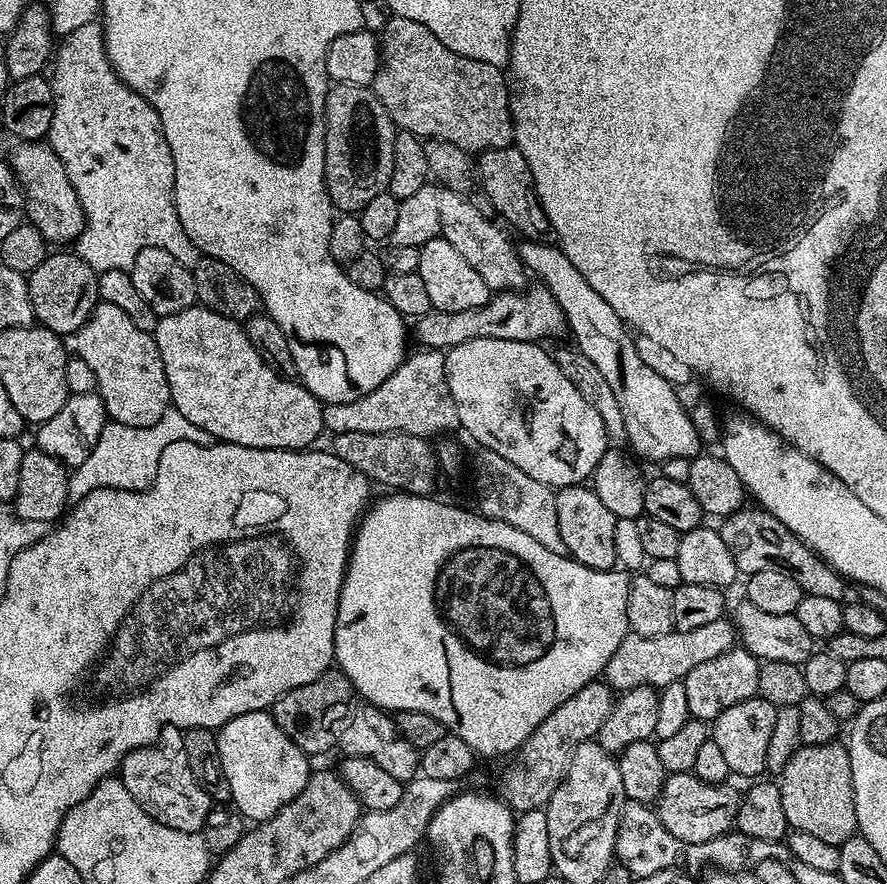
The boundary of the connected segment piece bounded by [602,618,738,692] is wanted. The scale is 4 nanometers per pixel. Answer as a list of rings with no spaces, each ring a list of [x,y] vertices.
[[[725,618],[709,625],[698,626],[697,630],[667,632],[666,635],[646,636],[629,631],[614,657],[610,658],[602,673],[605,683],[613,691],[634,689],[639,685],[663,688],[670,683],[683,681],[690,670],[699,663],[708,662],[718,654],[726,654],[737,643],[738,635],[731,619]]]

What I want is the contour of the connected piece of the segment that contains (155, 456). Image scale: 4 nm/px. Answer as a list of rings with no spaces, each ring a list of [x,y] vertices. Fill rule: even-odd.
[[[169,410],[154,422],[154,426],[135,428],[121,424],[105,423],[102,434],[98,434],[98,442],[94,450],[90,450],[90,458],[82,462],[68,477],[68,494],[73,501],[81,500],[99,488],[117,488],[127,492],[144,492],[154,482],[158,474],[158,462],[170,446],[170,442],[209,443],[206,430],[194,426],[187,418],[175,410]]]

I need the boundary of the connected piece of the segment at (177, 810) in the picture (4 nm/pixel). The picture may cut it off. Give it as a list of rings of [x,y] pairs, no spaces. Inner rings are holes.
[[[148,745],[128,752],[118,769],[119,779],[142,810],[162,825],[184,833],[200,832],[212,807],[212,799],[194,778],[184,750],[162,745]]]

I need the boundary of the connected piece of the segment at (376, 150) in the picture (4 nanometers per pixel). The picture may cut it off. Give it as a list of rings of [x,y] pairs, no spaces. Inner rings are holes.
[[[332,84],[328,89],[328,97],[324,103],[324,181],[328,187],[328,197],[332,203],[333,209],[340,214],[359,214],[366,206],[366,202],[370,202],[370,198],[374,198],[380,192],[385,191],[388,187],[388,179],[391,171],[394,170],[394,144],[397,129],[392,123],[390,114],[386,110],[386,106],[382,106],[382,102],[377,98],[371,87],[363,84]]]

